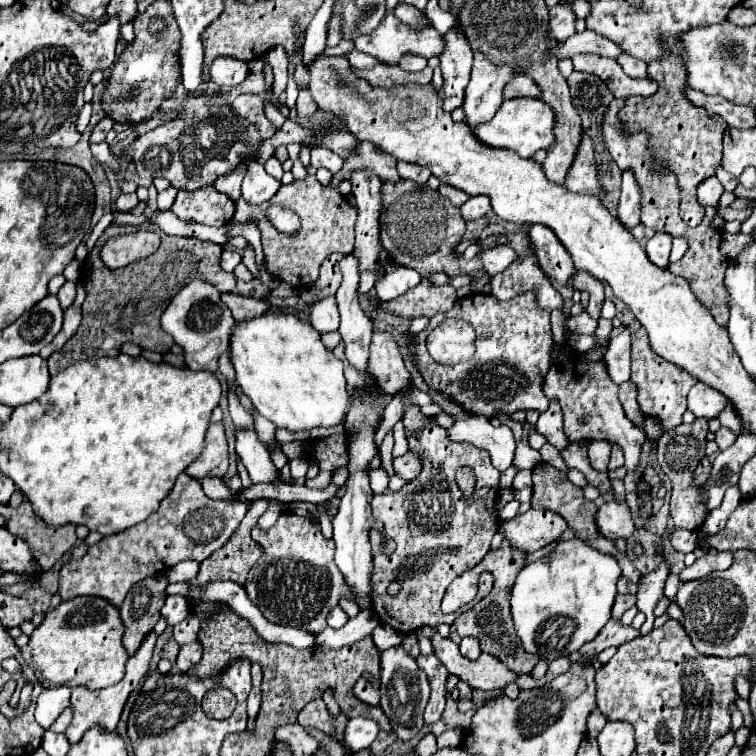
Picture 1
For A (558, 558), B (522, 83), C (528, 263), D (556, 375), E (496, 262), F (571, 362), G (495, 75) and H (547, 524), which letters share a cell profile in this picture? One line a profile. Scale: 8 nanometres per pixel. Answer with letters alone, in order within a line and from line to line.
A
B
C
D F
E
G
H

